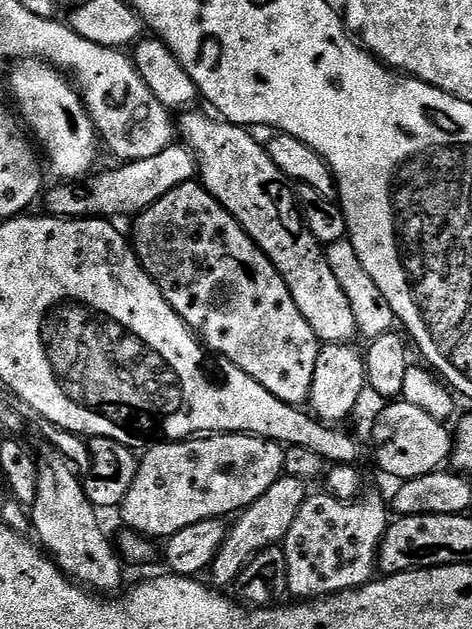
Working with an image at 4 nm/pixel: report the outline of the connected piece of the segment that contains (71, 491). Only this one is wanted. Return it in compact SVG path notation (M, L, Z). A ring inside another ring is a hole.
M53 447L45 448L35 461L36 500L30 506L30 528L36 531L35 539L69 580L96 594L119 593L125 565L100 525L101 513L86 498L81 477L72 464Z

